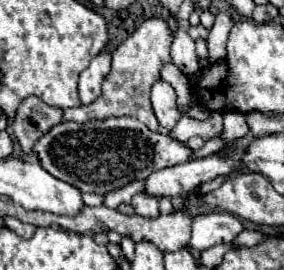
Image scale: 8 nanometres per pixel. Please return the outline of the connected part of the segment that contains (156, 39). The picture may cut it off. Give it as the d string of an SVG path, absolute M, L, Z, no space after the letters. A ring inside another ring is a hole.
M151 17L141 27L129 35L113 53L111 57L111 71L103 81L103 93L97 101L93 101L87 107L75 107L65 109L63 119L75 121L75 123L87 123L87 121L103 121L109 117L123 117L131 115L137 117L141 123L145 123L151 131L159 131L159 121L151 109L151 87L155 81L161 79L161 69L165 63L171 63L171 43L173 43L173 31L169 29L167 21Z

